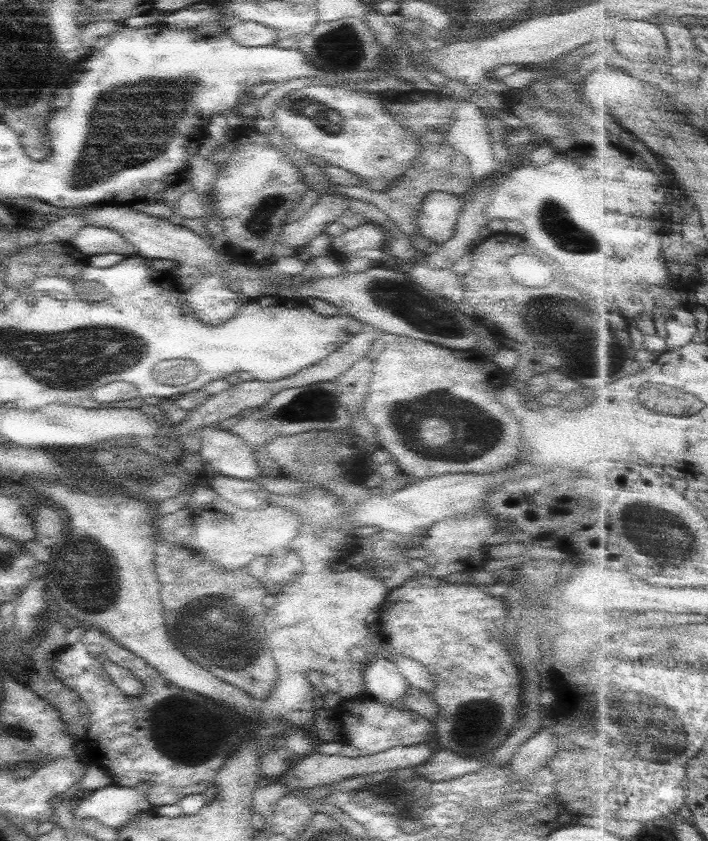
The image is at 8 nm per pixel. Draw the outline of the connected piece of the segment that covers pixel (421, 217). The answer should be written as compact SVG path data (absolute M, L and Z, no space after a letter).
M434 190L424 197L416 222L419 234L442 244L454 236L465 198L449 192Z

